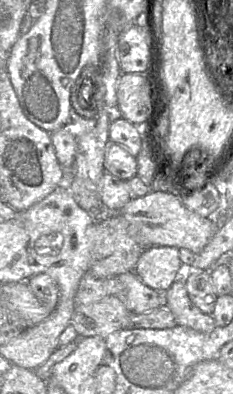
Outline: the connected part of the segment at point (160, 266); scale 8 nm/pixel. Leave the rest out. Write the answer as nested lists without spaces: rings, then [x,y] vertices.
[[[171,246],[145,248],[134,272],[145,285],[160,293],[166,292],[184,274],[179,249]]]

